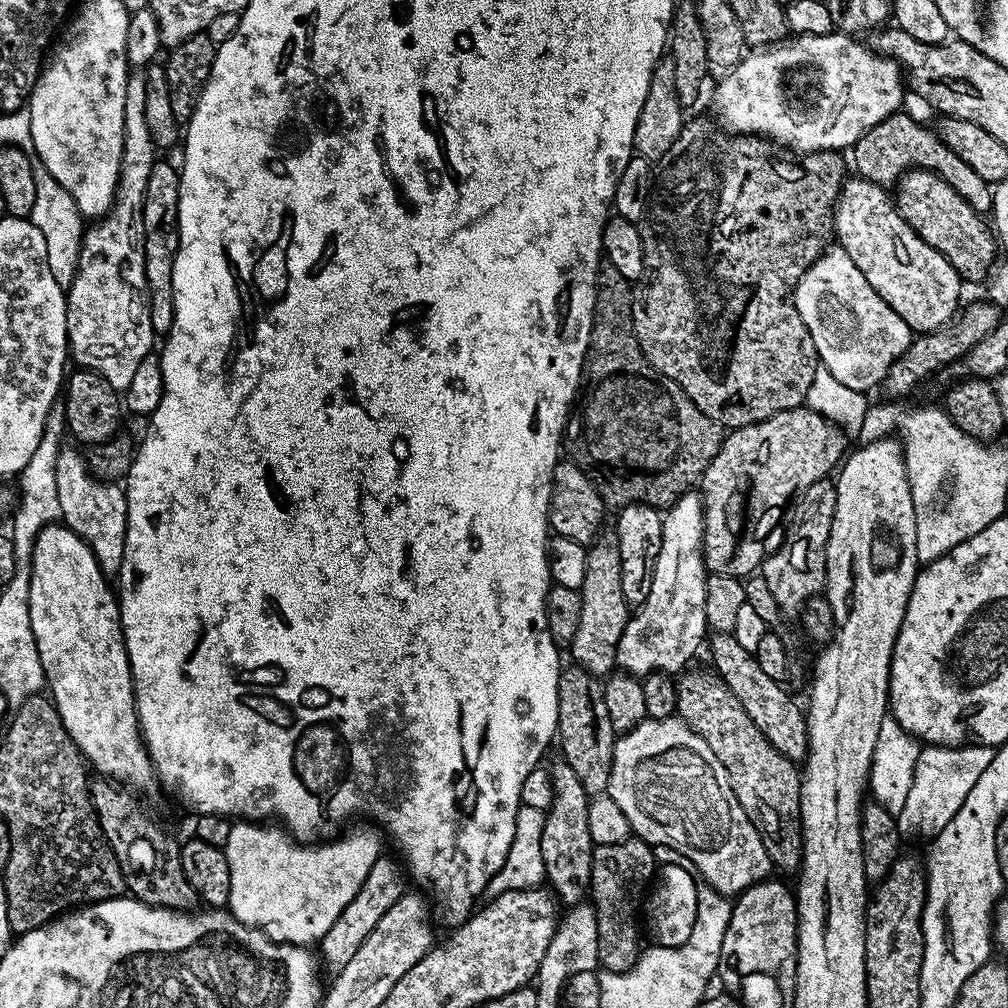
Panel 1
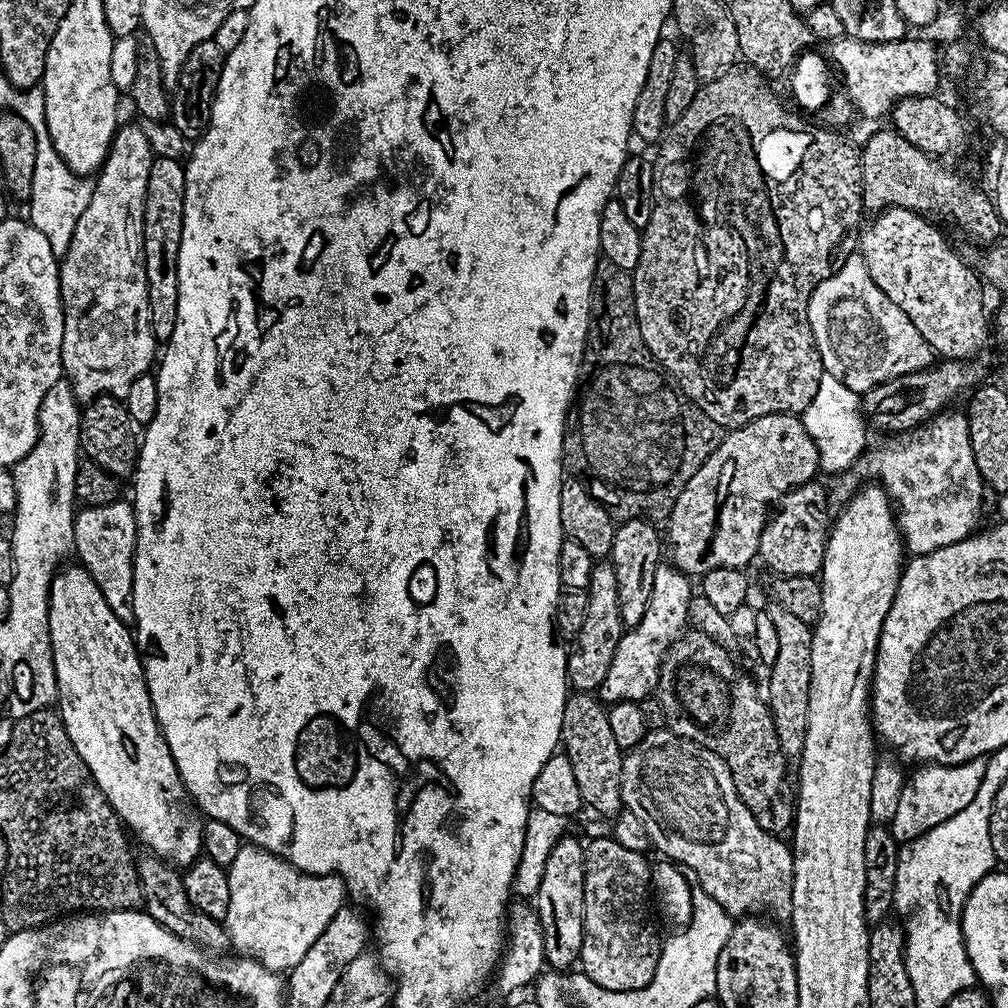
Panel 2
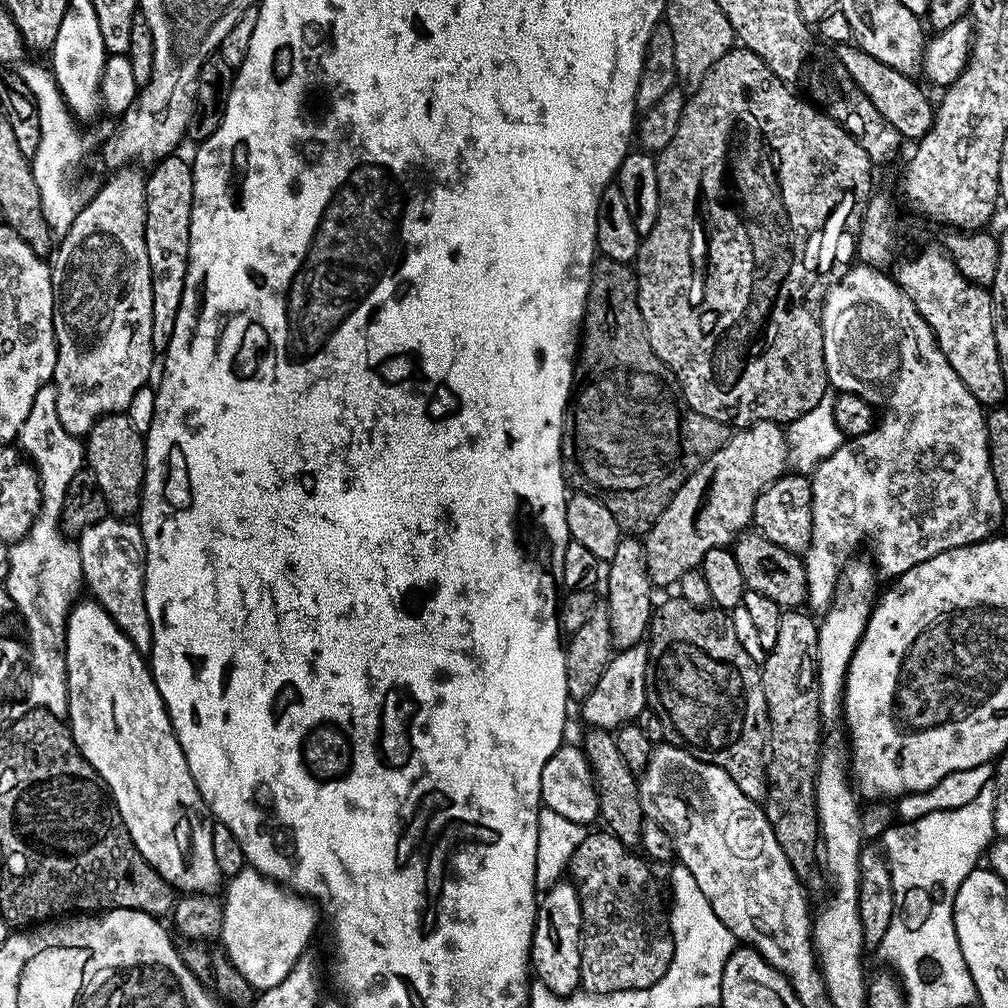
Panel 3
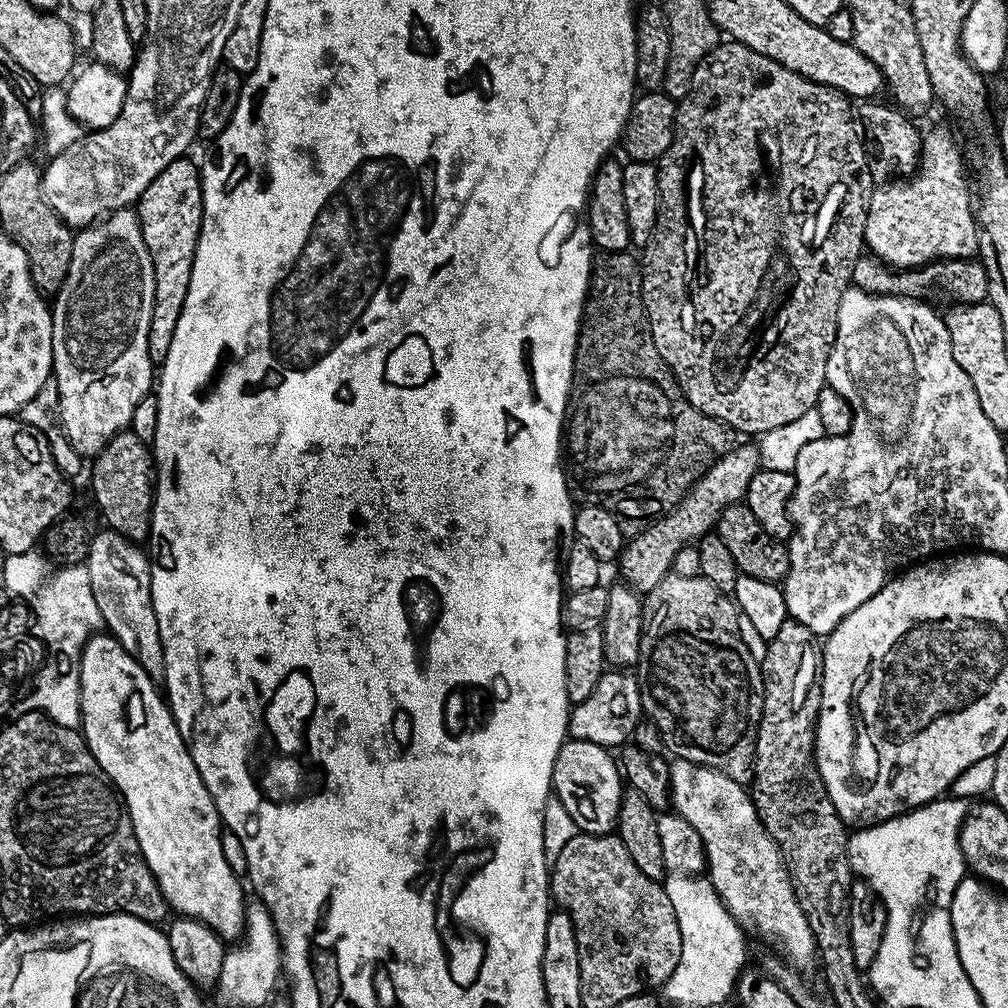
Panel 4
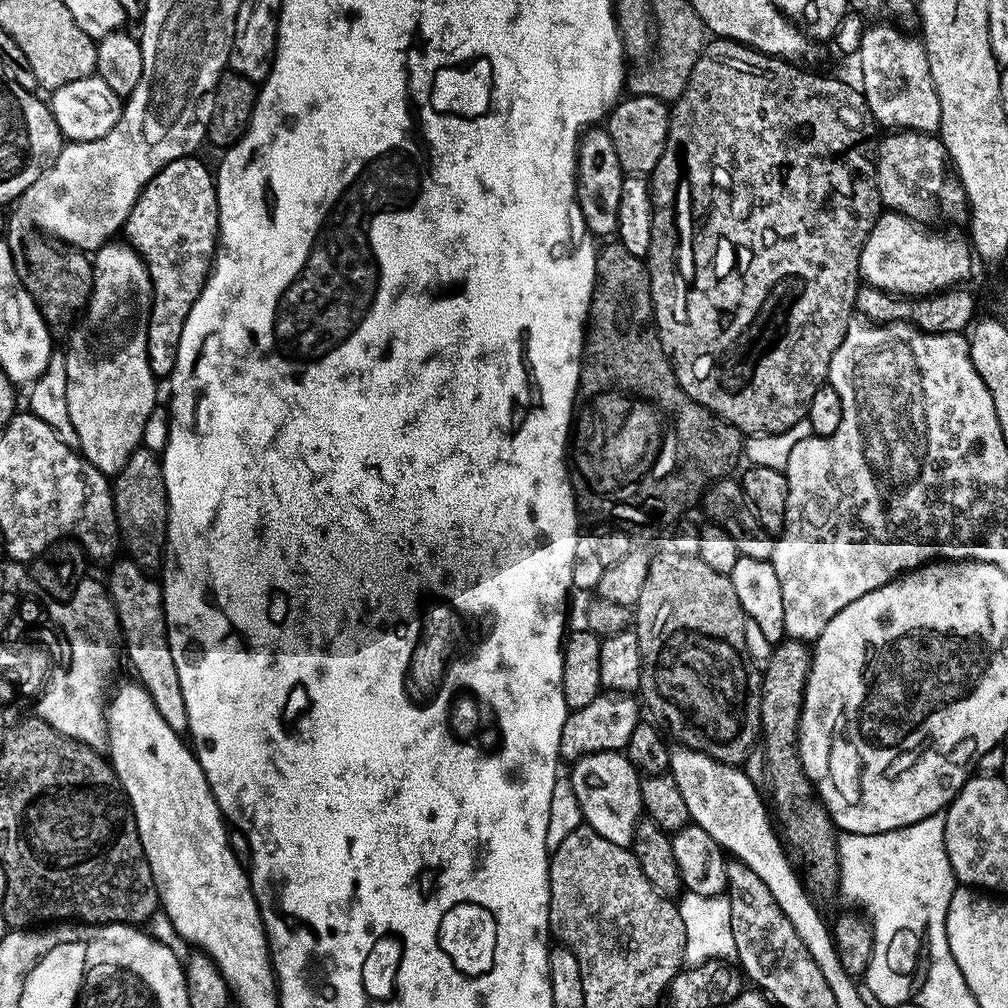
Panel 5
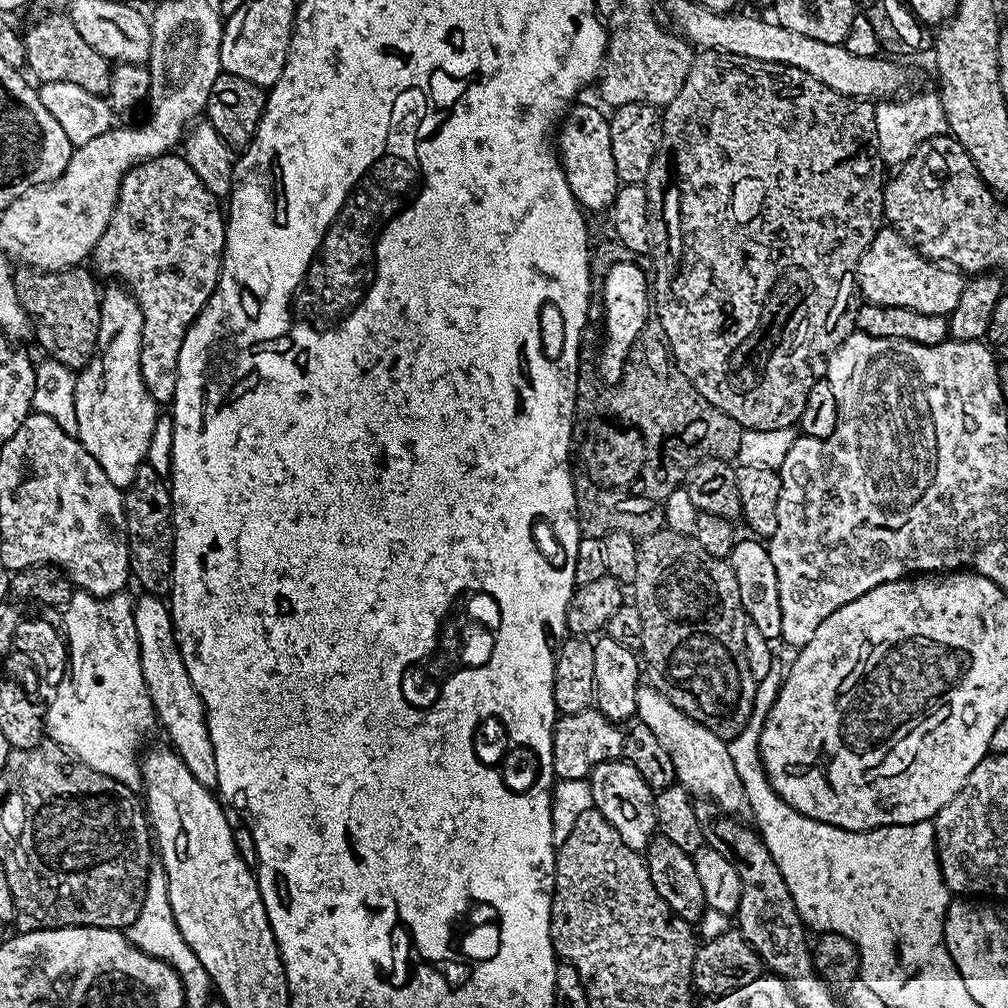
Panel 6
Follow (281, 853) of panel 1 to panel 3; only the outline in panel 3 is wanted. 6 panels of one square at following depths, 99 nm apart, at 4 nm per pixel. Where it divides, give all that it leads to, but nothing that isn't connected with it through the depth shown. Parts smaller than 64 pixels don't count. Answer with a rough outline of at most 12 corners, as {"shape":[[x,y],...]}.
{"shape":[[246,866],[218,940],[253,990],[305,955],[318,908]]}

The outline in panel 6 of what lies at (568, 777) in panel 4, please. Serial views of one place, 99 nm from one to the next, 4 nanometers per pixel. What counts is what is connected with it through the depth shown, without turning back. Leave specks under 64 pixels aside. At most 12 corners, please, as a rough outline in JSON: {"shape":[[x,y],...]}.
{"shape":[[623,758],[594,766],[593,805],[643,853],[653,788]]}

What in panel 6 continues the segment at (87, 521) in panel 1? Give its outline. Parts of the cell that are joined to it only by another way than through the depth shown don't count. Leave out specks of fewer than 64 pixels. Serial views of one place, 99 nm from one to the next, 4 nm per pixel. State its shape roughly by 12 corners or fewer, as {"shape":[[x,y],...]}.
{"shape":[[169,605],[132,613],[159,727],[186,770],[215,789],[208,713],[176,644]]}

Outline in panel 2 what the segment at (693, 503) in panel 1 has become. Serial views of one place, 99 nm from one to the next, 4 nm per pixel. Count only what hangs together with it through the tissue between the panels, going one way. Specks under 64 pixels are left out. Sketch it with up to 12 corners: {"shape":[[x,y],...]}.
{"shape":[[668,562],[598,689],[605,705],[657,691],[689,627],[693,581]]}

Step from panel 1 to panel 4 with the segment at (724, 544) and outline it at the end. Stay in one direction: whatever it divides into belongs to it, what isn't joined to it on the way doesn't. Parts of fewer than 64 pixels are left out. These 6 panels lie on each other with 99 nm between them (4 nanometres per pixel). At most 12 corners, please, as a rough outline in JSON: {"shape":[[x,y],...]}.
{"shape":[[755,443],[710,466],[625,543],[619,579],[646,594],[715,529],[760,471]]}

